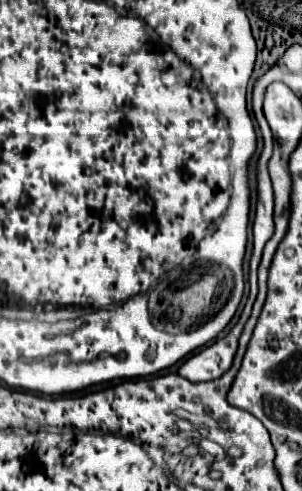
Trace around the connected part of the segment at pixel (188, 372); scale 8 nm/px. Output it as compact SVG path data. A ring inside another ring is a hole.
M250 264L248 282L250 293L236 326L224 338L216 340L214 344L202 348L194 356L190 356L178 370L178 374L182 378L192 380L192 382L208 382L208 380L220 378L232 366L232 360L238 350L238 338L251 315L258 294L258 280L250 280Z

